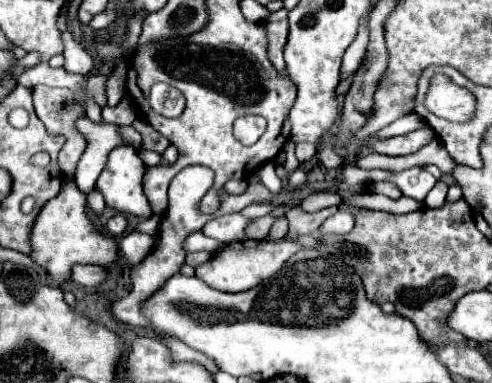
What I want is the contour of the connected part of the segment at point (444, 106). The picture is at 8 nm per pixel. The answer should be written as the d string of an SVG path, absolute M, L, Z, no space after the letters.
M435 76L433 82L431 82L431 88L427 92L427 98L425 98L425 106L439 118L445 118L449 122L469 122L475 114L475 96L467 90L467 88L461 88L457 84L453 84L447 76Z

